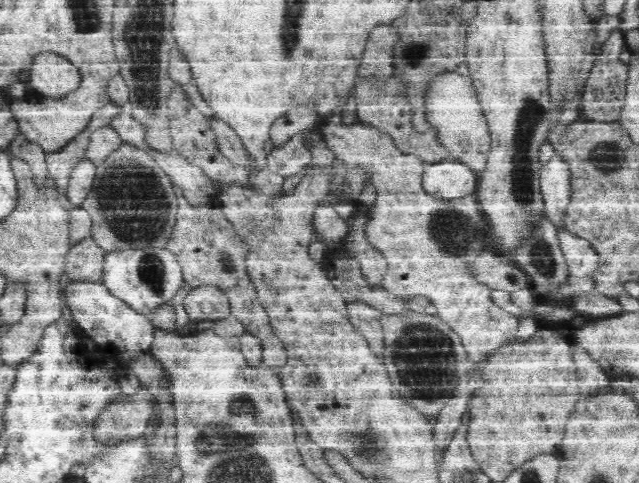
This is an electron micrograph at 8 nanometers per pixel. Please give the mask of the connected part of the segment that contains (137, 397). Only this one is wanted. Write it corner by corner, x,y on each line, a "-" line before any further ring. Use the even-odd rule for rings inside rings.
145,388
131,392
131,396
120,391
111,404
101,408
92,423
93,441
105,447
122,438
141,436
146,431
153,404
151,394

